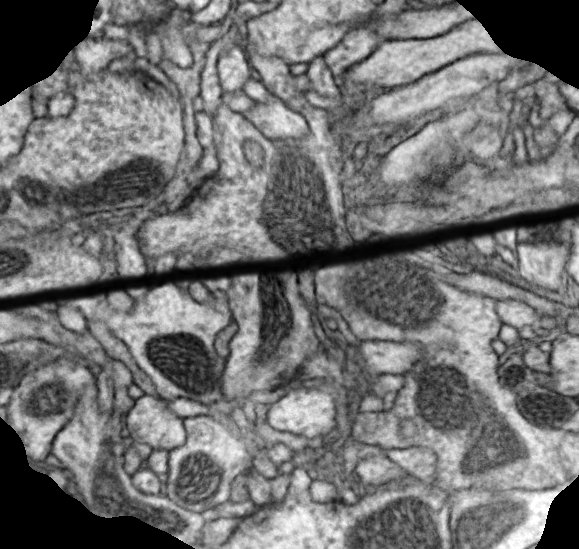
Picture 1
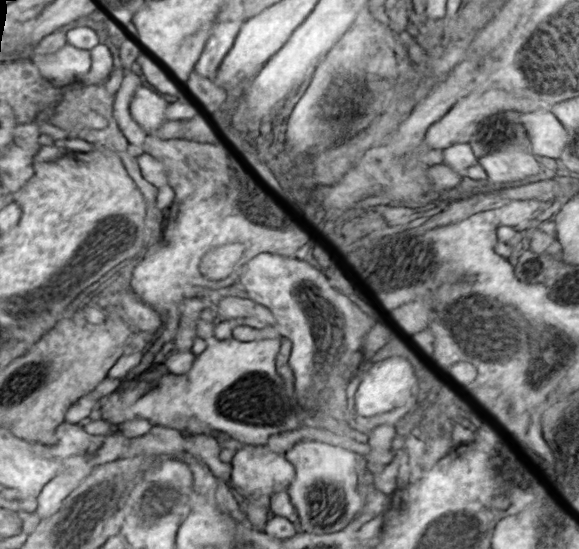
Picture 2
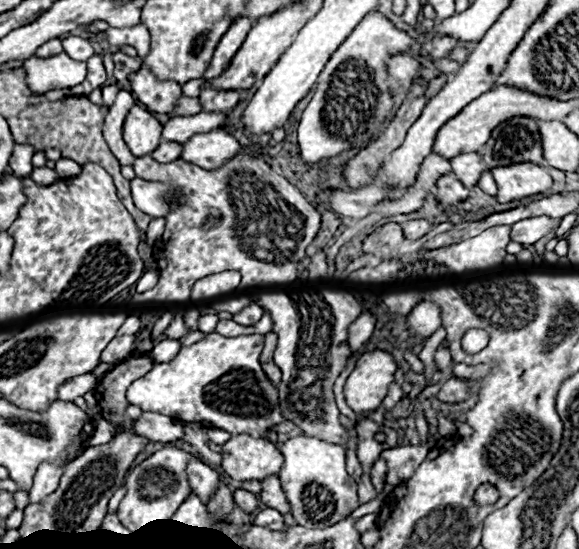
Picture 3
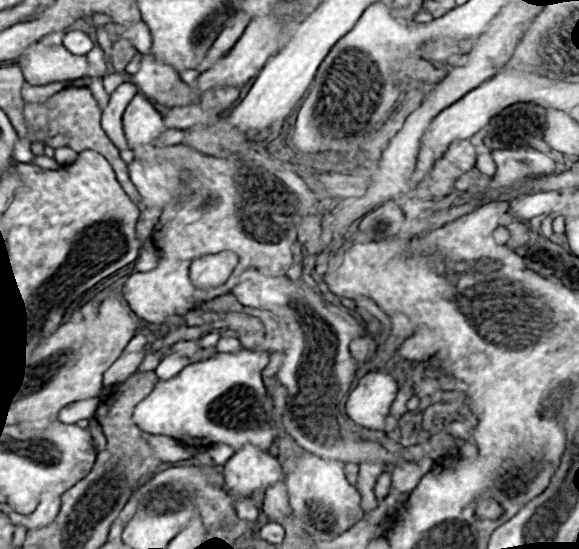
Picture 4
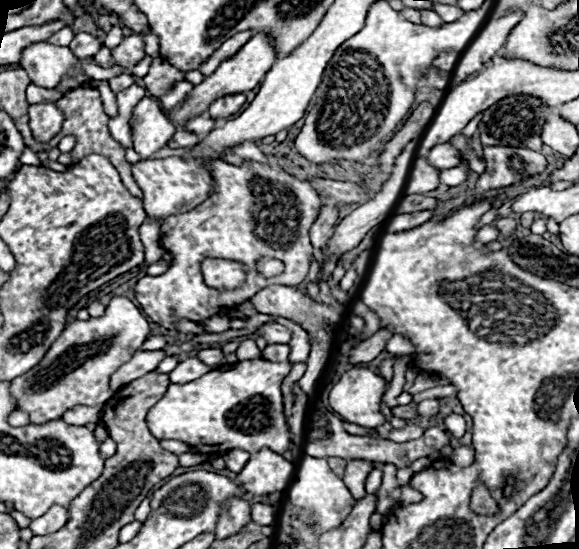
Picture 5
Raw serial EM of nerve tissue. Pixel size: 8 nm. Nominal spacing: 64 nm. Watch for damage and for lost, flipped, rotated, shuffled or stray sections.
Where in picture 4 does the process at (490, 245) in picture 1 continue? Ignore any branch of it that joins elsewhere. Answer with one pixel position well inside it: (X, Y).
(442, 181)

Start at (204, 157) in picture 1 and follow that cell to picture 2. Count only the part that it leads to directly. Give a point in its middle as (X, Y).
(165, 199)

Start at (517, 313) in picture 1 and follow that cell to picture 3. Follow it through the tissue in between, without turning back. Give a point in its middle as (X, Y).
(529, 231)

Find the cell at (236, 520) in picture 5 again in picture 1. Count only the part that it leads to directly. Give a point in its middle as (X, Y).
(105, 384)

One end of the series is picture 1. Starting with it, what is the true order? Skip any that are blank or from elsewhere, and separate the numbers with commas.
1, 2, 3, 4, 5

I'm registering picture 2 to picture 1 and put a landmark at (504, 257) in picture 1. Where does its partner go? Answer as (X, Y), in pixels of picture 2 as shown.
(471, 176)

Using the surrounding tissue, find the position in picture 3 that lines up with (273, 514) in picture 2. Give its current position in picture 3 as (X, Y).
(264, 507)

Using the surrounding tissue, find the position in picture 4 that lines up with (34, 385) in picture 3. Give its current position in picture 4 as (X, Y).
(37, 410)

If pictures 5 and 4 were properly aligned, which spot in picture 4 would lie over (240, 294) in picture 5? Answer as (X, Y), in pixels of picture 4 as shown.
(224, 287)

